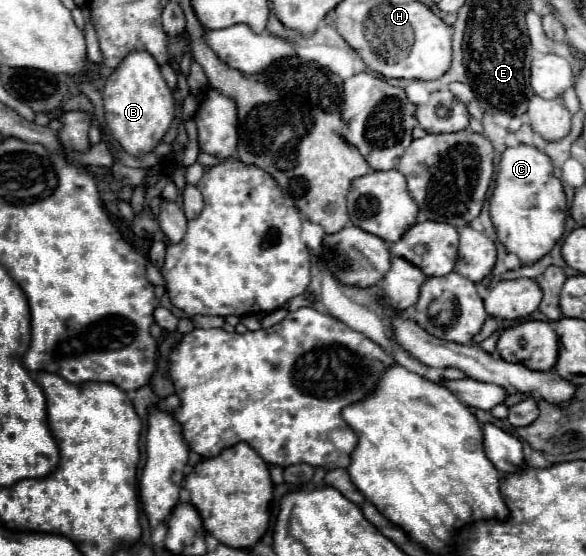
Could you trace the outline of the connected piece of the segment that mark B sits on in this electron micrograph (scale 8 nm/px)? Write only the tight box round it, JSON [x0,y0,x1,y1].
[103,51,175,155]

